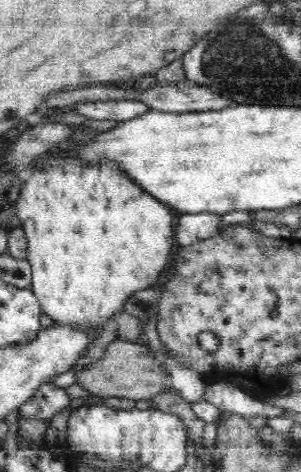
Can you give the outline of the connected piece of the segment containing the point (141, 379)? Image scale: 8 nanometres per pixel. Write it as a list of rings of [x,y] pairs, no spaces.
[[[115,341],[107,345],[98,361],[76,370],[75,382],[91,395],[104,398],[128,398],[129,400],[151,400],[163,392],[163,378],[167,372],[155,362],[149,347],[137,342]]]

